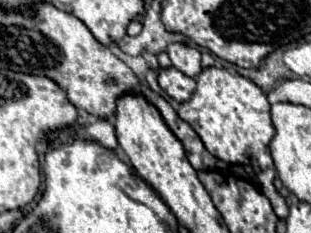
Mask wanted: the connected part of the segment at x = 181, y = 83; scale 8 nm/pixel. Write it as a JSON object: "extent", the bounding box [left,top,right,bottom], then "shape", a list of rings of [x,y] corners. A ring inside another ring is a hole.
{"extent":[158,66,196,102],"shape":[[[170,66],[170,68],[162,68],[162,72],[158,74],[158,82],[164,88],[164,92],[174,98],[176,102],[186,102],[192,92],[194,92],[194,84],[196,80],[182,74],[178,68]]]}

